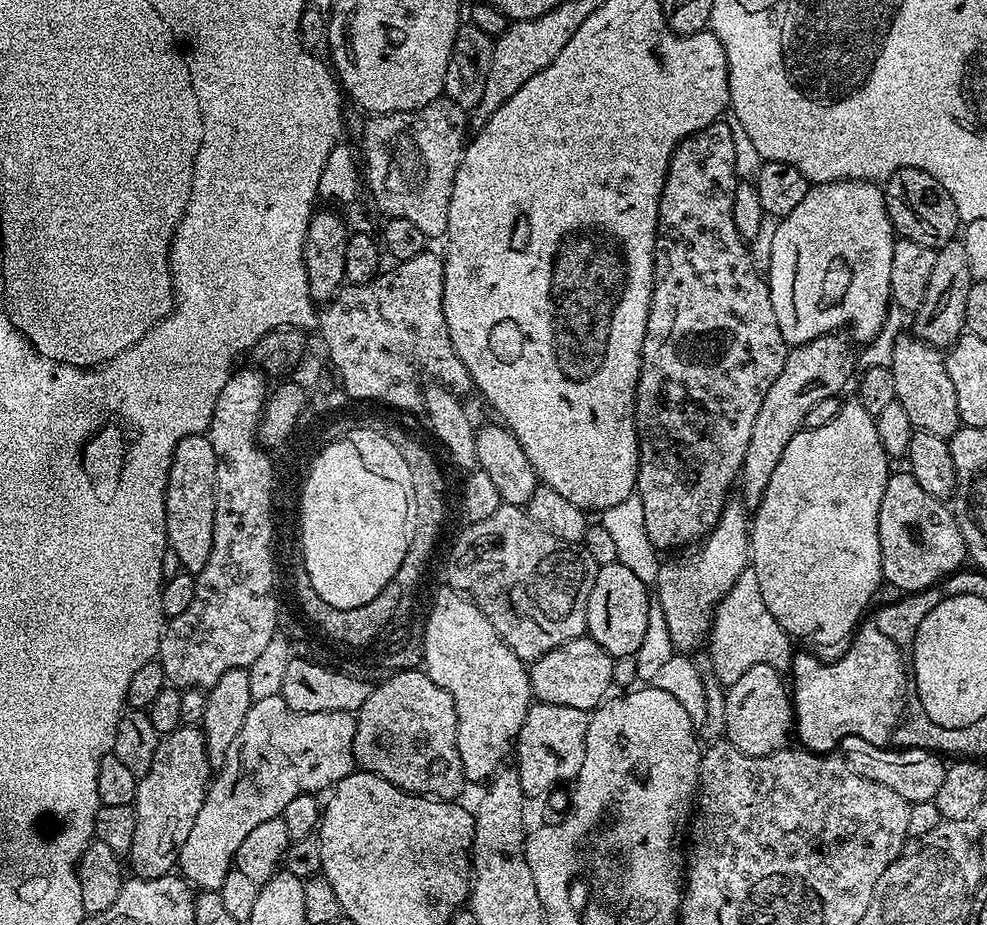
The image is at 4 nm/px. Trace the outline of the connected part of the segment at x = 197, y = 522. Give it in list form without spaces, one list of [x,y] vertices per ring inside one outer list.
[[[207,435],[187,436],[178,442],[168,471],[164,506],[164,525],[168,531],[171,555],[173,552],[180,559],[179,567],[183,571],[200,572],[202,566],[206,566],[206,558],[210,558],[216,513],[216,459],[214,446],[210,446]]]

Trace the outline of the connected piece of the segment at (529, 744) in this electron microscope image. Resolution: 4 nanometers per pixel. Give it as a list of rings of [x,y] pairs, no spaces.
[[[539,702],[533,703],[528,709],[526,718],[522,722],[522,730],[516,736],[516,743],[514,745],[514,767],[518,775],[520,776],[520,785],[524,791],[525,797],[532,798],[532,796],[540,796],[540,798],[547,797],[548,793],[553,788],[557,787],[561,782],[568,782],[564,780],[572,780],[576,775],[583,773],[586,768],[586,730],[588,729],[589,713],[578,710],[577,708],[571,708],[570,706],[558,706],[557,704],[541,704]]]

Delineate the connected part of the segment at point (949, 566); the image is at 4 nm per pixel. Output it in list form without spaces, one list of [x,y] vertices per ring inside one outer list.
[[[894,473],[889,475],[886,490],[882,494],[882,506],[878,510],[878,538],[882,554],[883,579],[888,580],[901,593],[920,592],[923,588],[939,585],[949,574],[954,573],[966,560],[964,539],[960,527],[952,517],[951,507],[938,498],[930,498],[918,482],[914,482],[912,473]]]

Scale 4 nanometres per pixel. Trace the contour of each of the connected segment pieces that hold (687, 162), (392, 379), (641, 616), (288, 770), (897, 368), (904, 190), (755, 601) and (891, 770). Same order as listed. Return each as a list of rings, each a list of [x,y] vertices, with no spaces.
[[[717,122],[711,124],[709,128],[704,128],[696,133],[695,136],[688,136],[681,144],[676,145],[672,161],[668,166],[668,173],[664,178],[664,190],[660,195],[660,213],[658,214],[658,222],[656,223],[656,245],[654,246],[654,272],[652,274],[652,297],[650,298],[650,314],[646,318],[646,338],[642,342],[642,358],[640,359],[640,377],[638,378],[638,386],[636,387],[636,437],[640,439],[640,459],[636,465],[636,491],[635,495],[640,496],[644,513],[644,526],[646,534],[649,535],[649,540],[657,551],[663,552],[670,548],[678,548],[686,544],[695,545],[697,542],[703,541],[713,530],[716,524],[720,521],[721,514],[724,513],[724,505],[729,499],[728,487],[732,483],[737,483],[738,477],[741,475],[744,466],[744,455],[746,454],[746,446],[750,446],[750,430],[754,430],[754,418],[758,418],[758,409],[762,407],[762,398],[766,398],[766,390],[770,390],[770,386],[774,386],[774,378],[778,378],[778,374],[782,374],[782,366],[786,362],[790,348],[785,344],[782,338],[782,330],[778,330],[778,318],[774,318],[774,306],[770,302],[770,294],[768,293],[767,279],[756,269],[756,264],[752,261],[752,256],[748,253],[749,245],[741,240],[738,230],[734,226],[734,194],[738,177],[736,175],[736,159],[734,158],[734,134],[730,134],[730,126],[727,122]]]
[[[425,250],[414,258],[399,261],[387,272],[381,271],[369,284],[348,284],[327,301],[318,312],[318,336],[326,339],[337,368],[343,373],[348,392],[356,396],[376,396],[393,404],[416,404],[416,367],[423,372],[434,372],[456,394],[473,387],[466,366],[450,342],[446,330],[446,316],[442,310],[442,282],[444,257],[439,251]]]
[[[620,563],[601,564],[596,569],[594,578],[594,590],[590,590],[588,599],[588,626],[587,635],[598,642],[613,658],[627,656],[632,658],[639,650],[642,638],[645,637],[648,599],[650,597],[650,588],[644,585],[629,567]]]
[[[271,696],[261,700],[253,700],[250,710],[246,714],[246,722],[242,722],[242,730],[238,730],[238,738],[226,750],[223,764],[219,765],[217,774],[209,783],[208,793],[204,796],[202,810],[198,810],[198,818],[194,818],[194,826],[190,826],[190,834],[186,842],[182,842],[180,855],[178,857],[178,868],[189,885],[195,886],[200,890],[218,890],[222,884],[222,878],[226,876],[229,868],[233,867],[238,846],[246,839],[246,834],[254,830],[254,826],[262,826],[262,822],[270,822],[270,818],[275,816],[283,817],[286,806],[289,802],[294,802],[301,794],[320,794],[320,791],[331,789],[342,778],[346,778],[354,771],[356,759],[352,751],[354,750],[354,730],[356,729],[356,718],[350,712],[295,712],[286,706],[286,702],[280,696]]]
[[[915,335],[900,336],[892,348],[890,367],[894,374],[896,400],[906,411],[912,426],[921,432],[937,434],[951,439],[961,427],[958,418],[958,402],[955,401],[954,385],[946,372],[943,353],[921,342]]]
[[[900,168],[883,181],[882,191],[888,217],[897,237],[934,249],[957,239],[962,224],[960,215],[956,213],[950,194],[946,194],[946,190],[942,190],[942,186],[930,178],[930,174],[920,168]]]
[[[751,566],[744,568],[730,590],[714,609],[710,635],[706,641],[706,649],[712,655],[712,672],[724,686],[738,682],[750,666],[765,664],[782,674],[792,666],[794,655],[793,637],[766,610],[766,602],[762,602],[762,586],[758,586],[758,574],[754,574]]]
[[[847,736],[838,745],[839,755],[862,778],[870,778],[870,782],[878,782],[878,786],[886,786],[894,790],[894,794],[902,794],[909,804],[935,800],[946,767],[945,761],[937,753],[930,752],[924,746],[915,748],[883,748],[874,746],[874,742],[866,742],[866,738]]]

